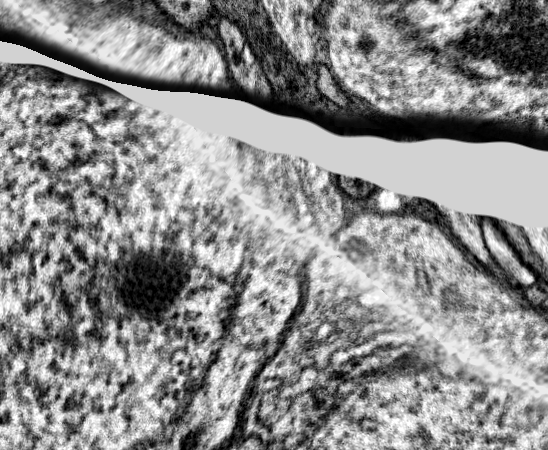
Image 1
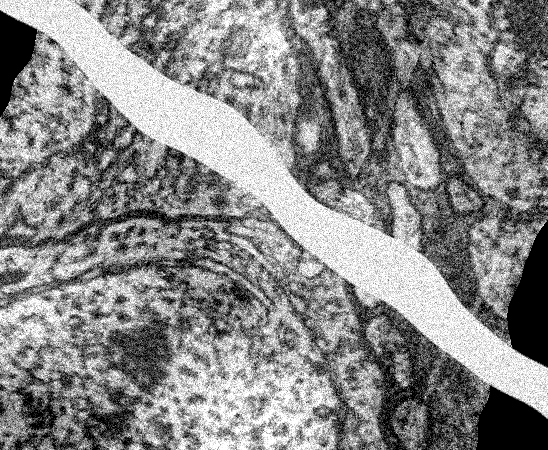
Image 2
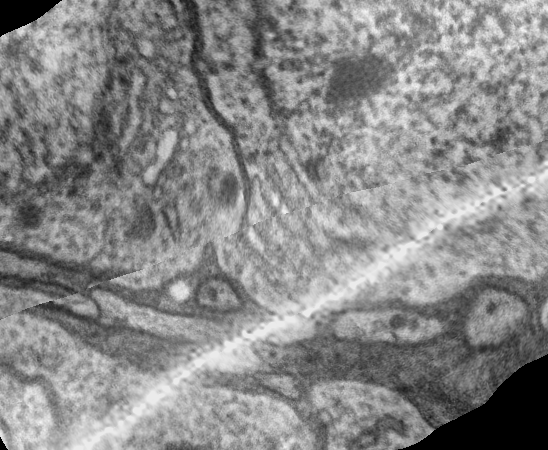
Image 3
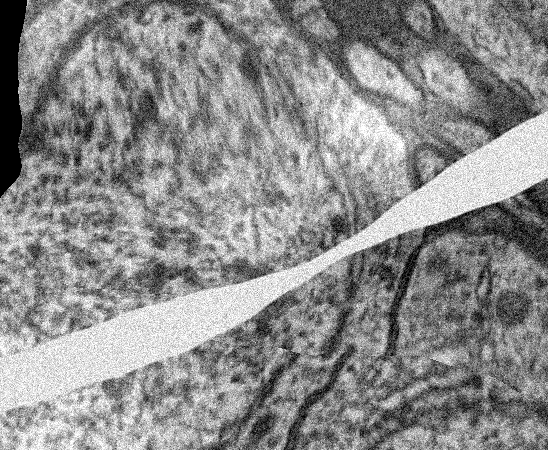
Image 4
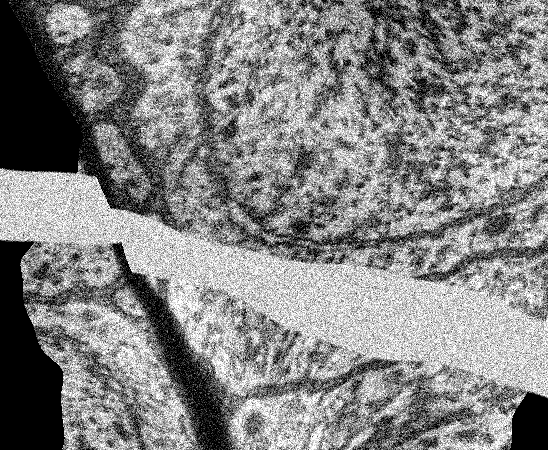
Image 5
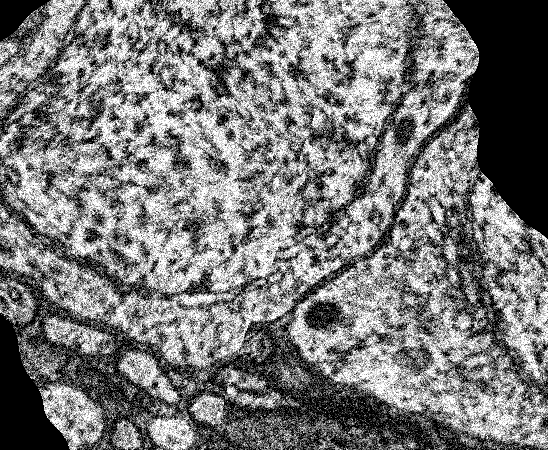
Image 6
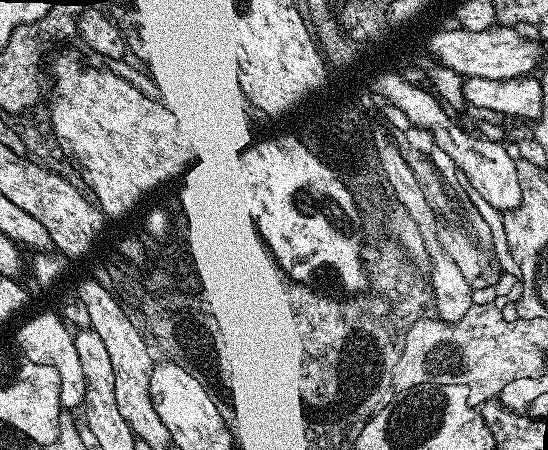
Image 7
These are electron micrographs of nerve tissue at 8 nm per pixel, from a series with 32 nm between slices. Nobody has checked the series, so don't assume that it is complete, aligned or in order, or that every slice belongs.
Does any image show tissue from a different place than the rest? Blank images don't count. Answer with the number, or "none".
7

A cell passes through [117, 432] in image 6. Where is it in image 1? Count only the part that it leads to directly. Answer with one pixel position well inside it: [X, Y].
[326, 86]

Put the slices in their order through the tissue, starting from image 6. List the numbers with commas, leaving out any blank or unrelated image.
6, 5, 4, 2, 3, 1

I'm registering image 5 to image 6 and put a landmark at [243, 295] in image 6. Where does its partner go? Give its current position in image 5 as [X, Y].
[280, 248]

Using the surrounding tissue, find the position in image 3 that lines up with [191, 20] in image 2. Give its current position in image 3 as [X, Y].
[105, 194]

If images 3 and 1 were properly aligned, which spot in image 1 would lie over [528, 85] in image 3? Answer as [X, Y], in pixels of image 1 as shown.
[8, 149]

